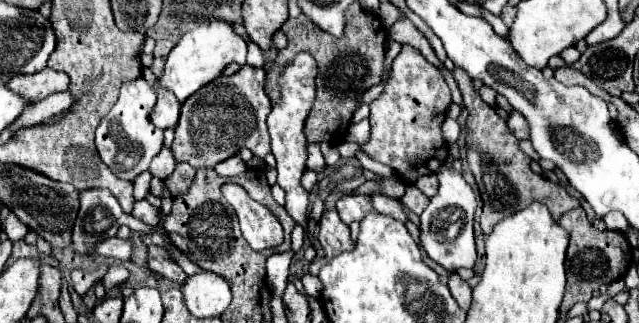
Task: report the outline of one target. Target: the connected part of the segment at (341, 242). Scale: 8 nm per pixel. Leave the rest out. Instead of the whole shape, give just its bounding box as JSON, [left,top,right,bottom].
[310,210,354,275]

